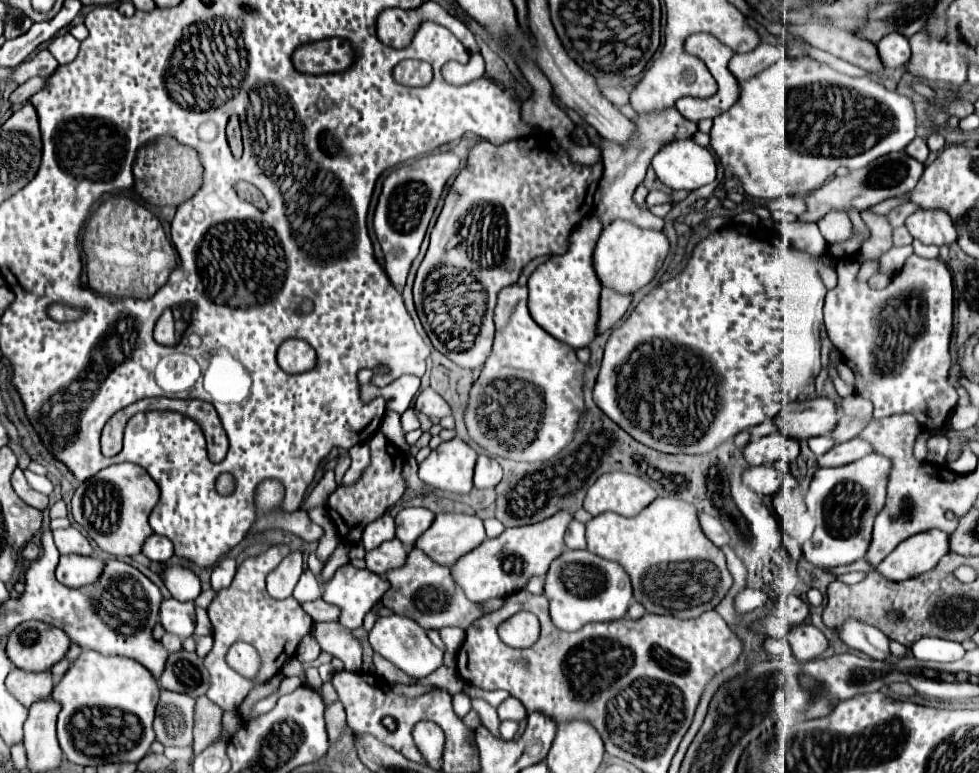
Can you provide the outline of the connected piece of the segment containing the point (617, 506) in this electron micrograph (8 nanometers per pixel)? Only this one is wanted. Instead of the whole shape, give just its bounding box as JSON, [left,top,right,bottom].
[583,471,657,517]

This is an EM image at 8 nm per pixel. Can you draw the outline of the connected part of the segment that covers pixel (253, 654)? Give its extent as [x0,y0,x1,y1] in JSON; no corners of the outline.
[227,642,259,677]

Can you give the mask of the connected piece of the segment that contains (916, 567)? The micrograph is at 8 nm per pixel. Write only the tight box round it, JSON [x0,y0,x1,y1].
[875,529,949,581]

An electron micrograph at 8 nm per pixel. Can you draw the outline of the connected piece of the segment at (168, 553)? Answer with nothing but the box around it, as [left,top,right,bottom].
[143,535,173,563]

